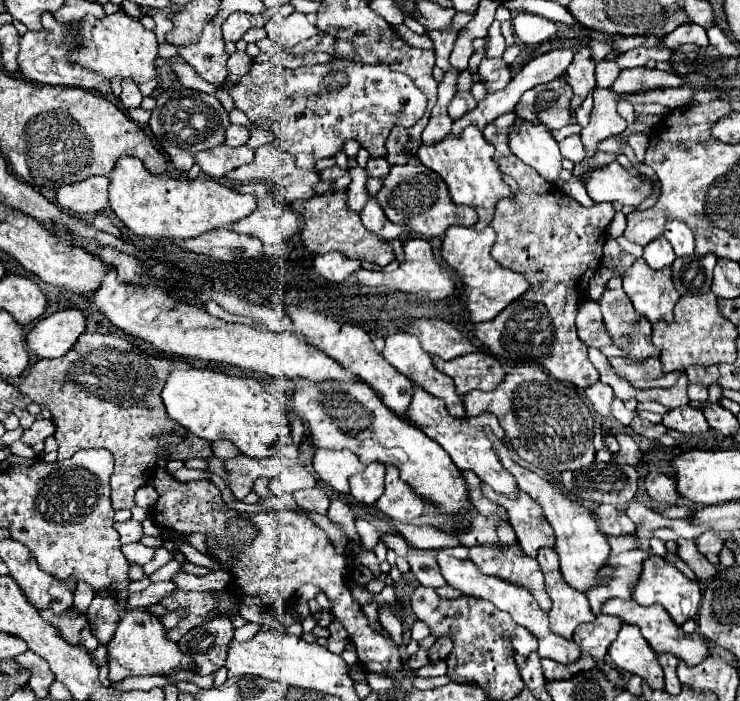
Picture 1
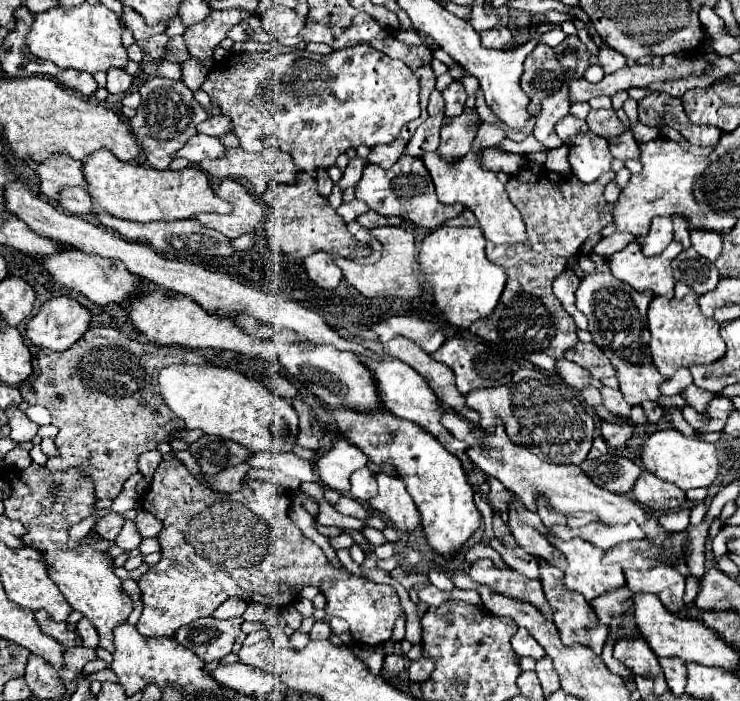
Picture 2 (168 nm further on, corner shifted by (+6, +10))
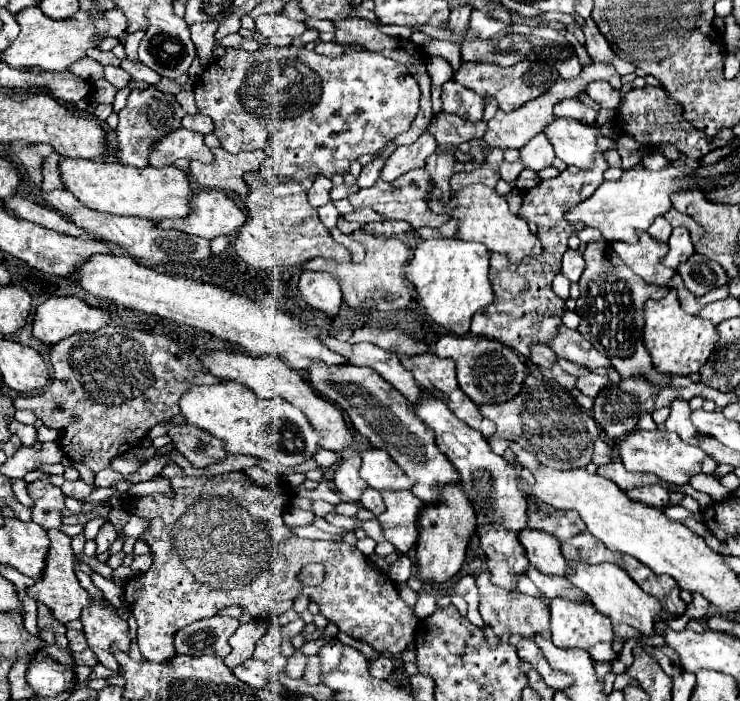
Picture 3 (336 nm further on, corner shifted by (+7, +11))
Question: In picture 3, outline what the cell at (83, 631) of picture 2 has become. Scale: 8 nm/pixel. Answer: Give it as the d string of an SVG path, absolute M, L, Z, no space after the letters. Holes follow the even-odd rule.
M68 630L66 632L66 636L68 636L68 648L72 650L72 652L82 652L82 650L86 650L88 648L88 644L86 644L86 638L84 638L84 634L82 632L78 632L78 630Z

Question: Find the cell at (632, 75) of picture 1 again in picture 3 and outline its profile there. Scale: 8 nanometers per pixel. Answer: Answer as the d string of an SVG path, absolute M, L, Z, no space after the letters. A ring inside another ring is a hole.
M586 18L584 20L584 26L582 26L582 32L586 36L586 50L588 54L592 56L594 62L604 62L604 64L610 64L612 58L614 58L614 52L610 48L610 44L606 42L606 38L600 34L600 30L596 28L594 20L592 18Z

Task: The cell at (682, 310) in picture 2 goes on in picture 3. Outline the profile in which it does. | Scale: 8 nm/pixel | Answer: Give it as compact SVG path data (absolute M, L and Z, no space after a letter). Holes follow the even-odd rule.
M670 290L662 300L648 300L648 304L644 304L644 320L644 346L652 356L654 368L662 374L688 376L698 372L710 358L718 340L718 332L712 322L692 316L680 308L676 290Z

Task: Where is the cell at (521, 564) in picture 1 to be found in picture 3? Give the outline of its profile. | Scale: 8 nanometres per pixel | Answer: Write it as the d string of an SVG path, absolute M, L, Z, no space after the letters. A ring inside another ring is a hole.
M482 572L478 578L476 578L476 586L478 586L478 592L480 592L480 614L484 618L484 622L494 630L494 634L498 638L502 638L502 634L520 634L522 638L534 638L536 634L542 634L542 636L548 636L550 630L548 630L548 624L550 624L550 610L542 604L540 598L532 598L532 596L526 596L526 594L516 594L512 596L512 592L506 592L498 586L494 586L490 582L490 574L488 572Z

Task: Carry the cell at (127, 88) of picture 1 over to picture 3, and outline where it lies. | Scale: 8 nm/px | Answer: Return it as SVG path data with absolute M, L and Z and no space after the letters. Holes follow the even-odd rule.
M106 66L104 68L104 78L110 82L110 84L114 84L116 88L124 88L132 78L130 78L130 74L128 72L124 72L120 66L116 68L116 66Z

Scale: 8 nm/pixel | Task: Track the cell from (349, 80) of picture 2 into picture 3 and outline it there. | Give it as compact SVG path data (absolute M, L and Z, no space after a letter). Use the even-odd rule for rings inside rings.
M262 46L256 52L226 48L226 54L220 60L204 68L194 94L198 112L214 120L214 134L226 152L238 154L242 150L264 150L266 158L260 164L258 176L266 184L272 186L284 178L292 178L306 190L312 186L316 174L328 178L346 174L358 156L380 152L388 140L394 140L408 130L416 118L420 100L416 80L410 76L408 68L396 60L368 50L348 50L342 58L328 58L296 46Z

